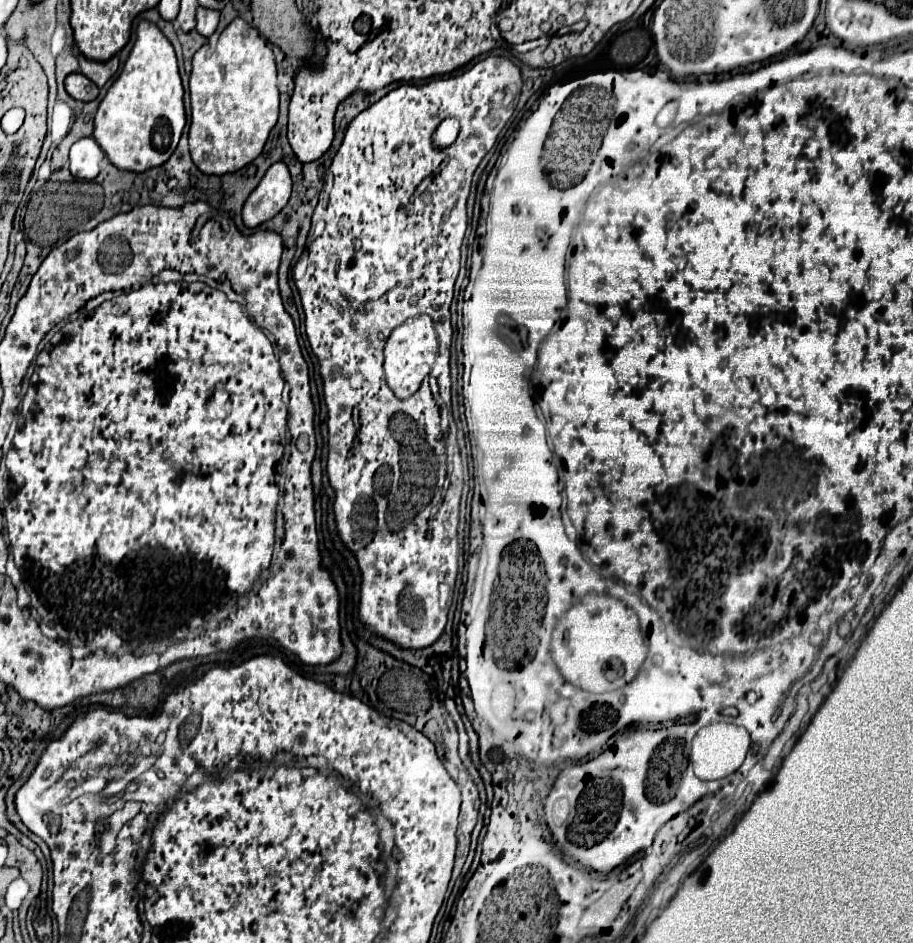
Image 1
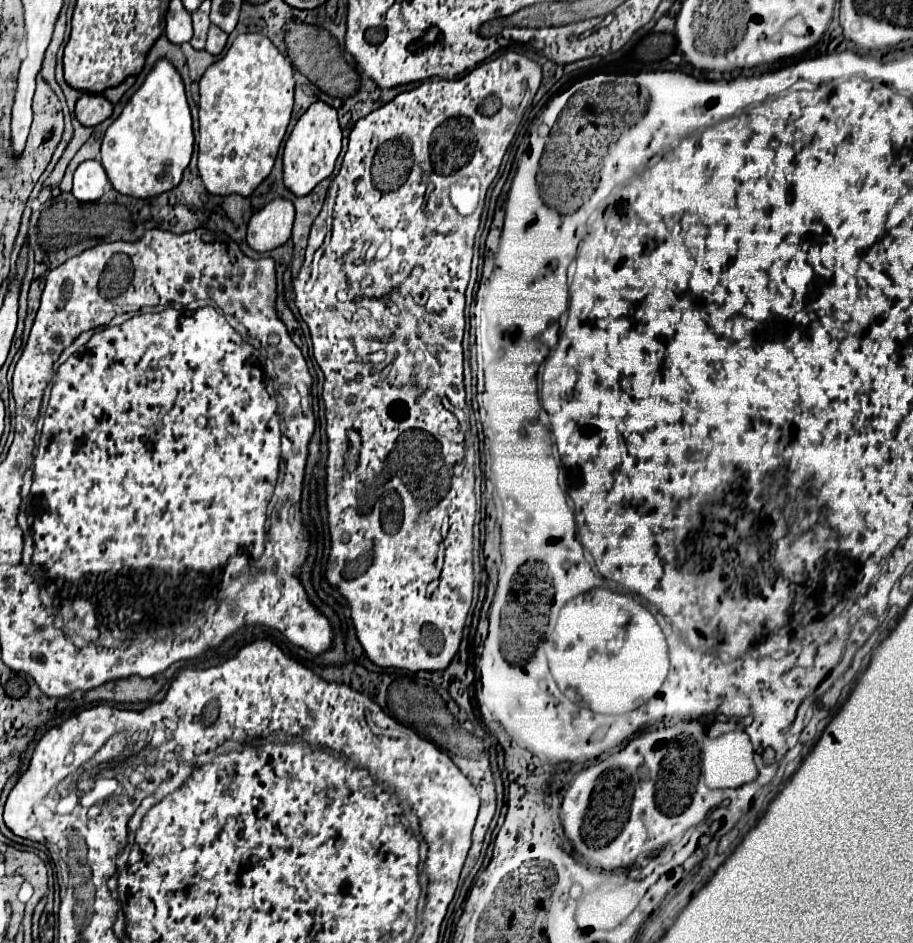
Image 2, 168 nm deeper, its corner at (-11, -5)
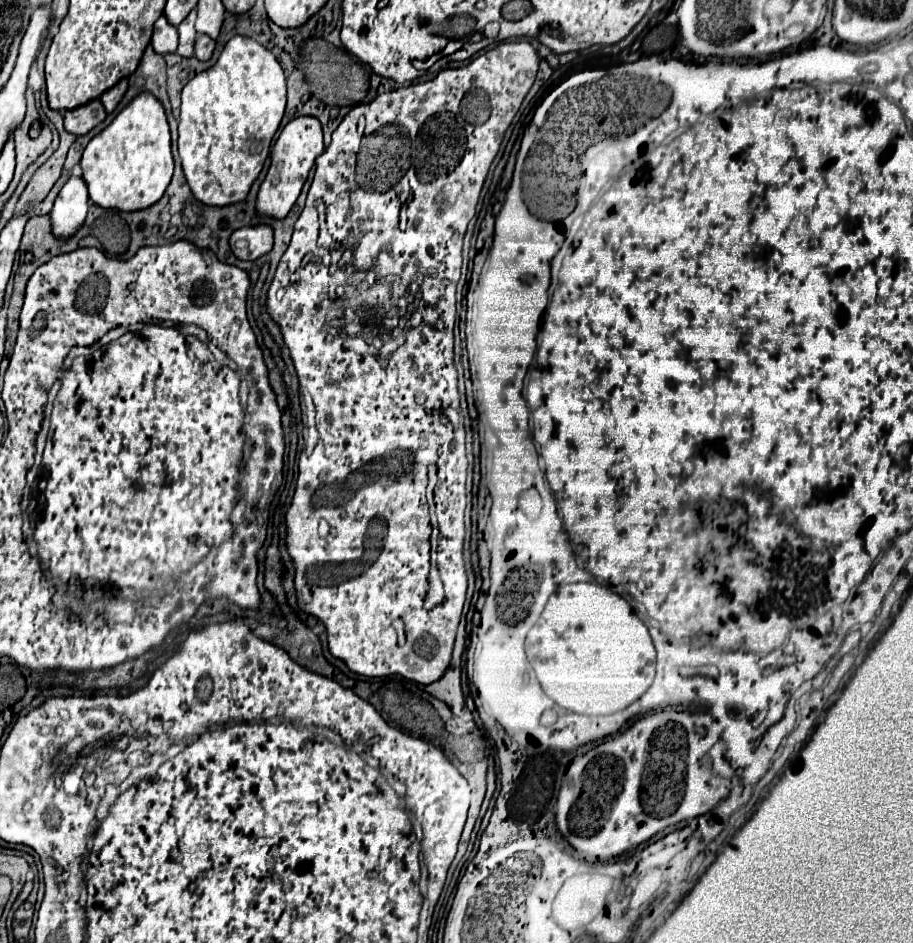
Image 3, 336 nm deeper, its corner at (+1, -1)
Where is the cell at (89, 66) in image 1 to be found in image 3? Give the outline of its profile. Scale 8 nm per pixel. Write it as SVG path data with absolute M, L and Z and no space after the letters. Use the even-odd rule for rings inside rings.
M122 78L116 86L112 86L110 90L106 90L106 92L100 96L100 102L104 104L106 112L112 112L112 110L118 106L118 102L120 102L120 98L124 96L126 88L128 88L128 80Z

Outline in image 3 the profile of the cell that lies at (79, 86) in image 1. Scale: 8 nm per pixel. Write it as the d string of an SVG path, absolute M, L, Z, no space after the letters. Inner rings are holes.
M90 100L88 104L82 104L74 110L64 112L64 126L72 134L86 134L96 124L100 124L106 118L106 110L100 100Z

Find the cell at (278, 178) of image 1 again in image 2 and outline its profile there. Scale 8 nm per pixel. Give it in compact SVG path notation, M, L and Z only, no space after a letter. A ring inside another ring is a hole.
M284 198L272 200L248 222L246 242L252 250L264 254L288 242L294 222L294 206Z

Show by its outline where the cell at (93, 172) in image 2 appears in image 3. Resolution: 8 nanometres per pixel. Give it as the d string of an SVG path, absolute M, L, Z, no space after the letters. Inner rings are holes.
M70 176L68 182L62 186L50 212L54 234L58 238L72 236L84 224L86 212L88 212L86 182L82 180L82 176Z

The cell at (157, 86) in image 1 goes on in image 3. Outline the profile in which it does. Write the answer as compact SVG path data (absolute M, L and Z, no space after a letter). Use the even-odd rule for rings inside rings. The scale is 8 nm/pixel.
M140 92L126 104L120 114L88 142L80 166L84 170L90 200L102 208L132 212L158 202L170 184L174 170L170 126L158 96Z

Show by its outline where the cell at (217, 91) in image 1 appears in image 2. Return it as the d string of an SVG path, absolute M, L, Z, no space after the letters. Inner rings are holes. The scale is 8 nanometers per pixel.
M240 34L226 56L212 64L200 80L200 142L198 142L198 172L206 190L214 196L250 196L272 172L278 148L286 134L294 106L294 68L292 62L260 34Z

